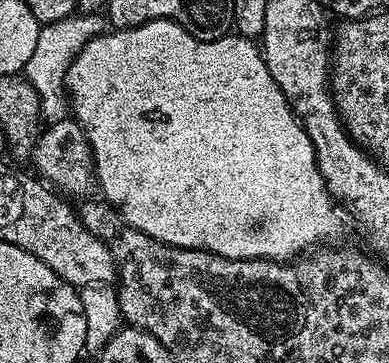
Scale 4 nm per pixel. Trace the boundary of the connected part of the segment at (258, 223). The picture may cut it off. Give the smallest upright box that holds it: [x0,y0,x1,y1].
[66,19,341,261]

